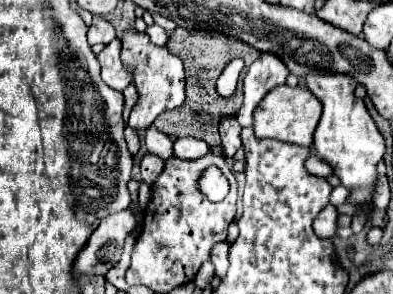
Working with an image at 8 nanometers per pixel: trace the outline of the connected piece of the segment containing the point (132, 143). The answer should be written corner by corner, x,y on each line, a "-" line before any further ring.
127,126
124,130
127,147
133,156
136,156
140,149
140,140
137,131

